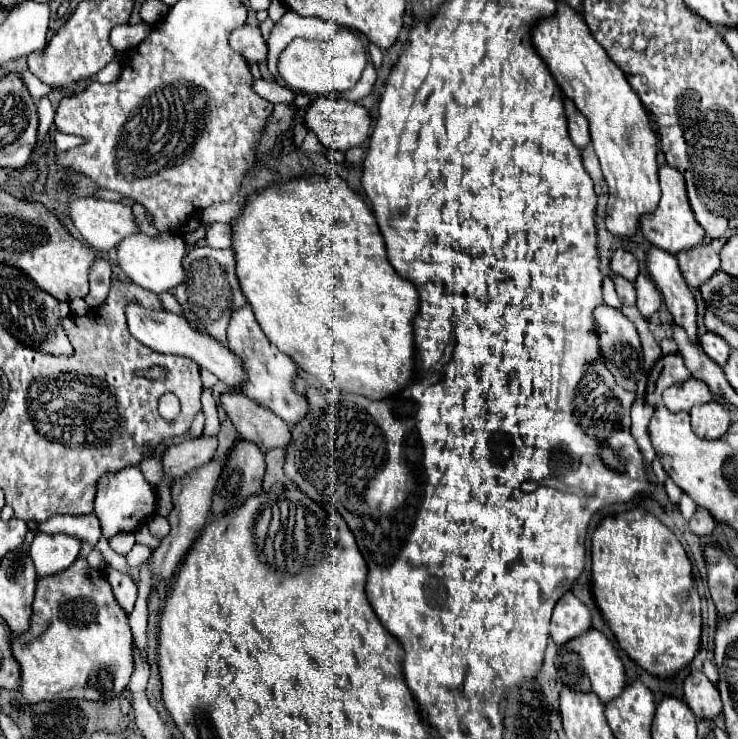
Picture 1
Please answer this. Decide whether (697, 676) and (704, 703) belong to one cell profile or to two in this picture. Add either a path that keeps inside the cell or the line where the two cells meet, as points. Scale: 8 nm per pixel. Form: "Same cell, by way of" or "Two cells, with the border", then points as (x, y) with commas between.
Same cell, by way of (704, 681)

